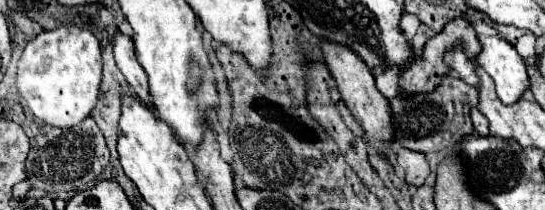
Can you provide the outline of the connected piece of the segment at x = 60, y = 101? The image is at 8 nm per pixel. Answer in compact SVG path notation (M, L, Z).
M58 27L44 31L24 47L16 81L20 97L40 121L52 127L74 127L92 113L98 101L102 81L100 43L88 29Z

